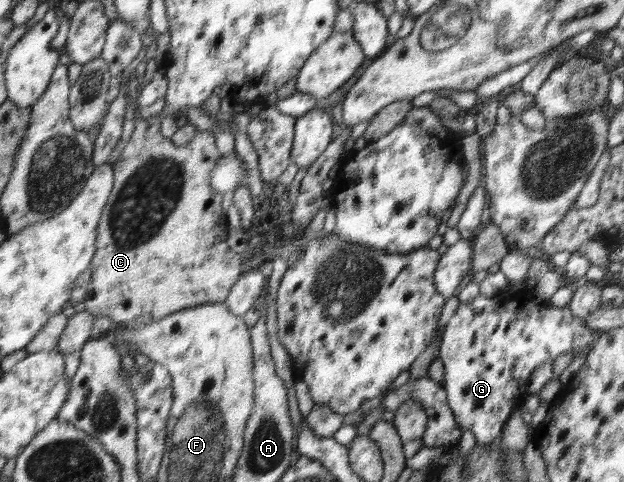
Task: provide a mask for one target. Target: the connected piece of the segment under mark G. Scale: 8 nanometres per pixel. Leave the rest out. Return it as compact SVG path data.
M483 294L473 302L460 304L441 336L438 356L445 370L442 386L457 425L470 430L478 444L491 443L526 394L534 369L546 360L554 361L566 350L572 350L574 356L584 352L597 330L567 307L528 302L522 314L506 312L504 304L500 306Z

